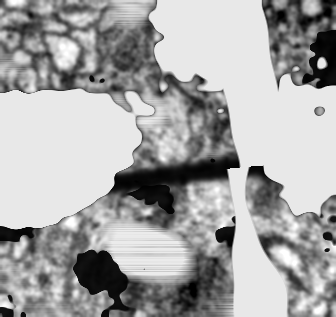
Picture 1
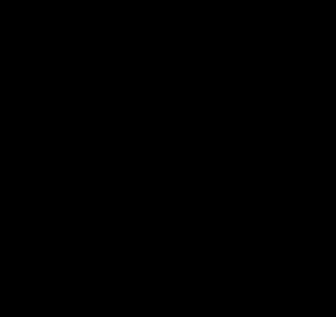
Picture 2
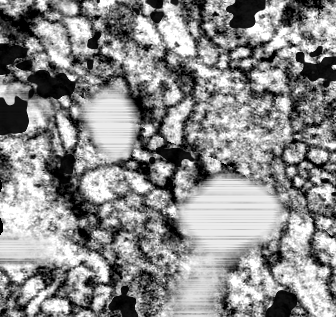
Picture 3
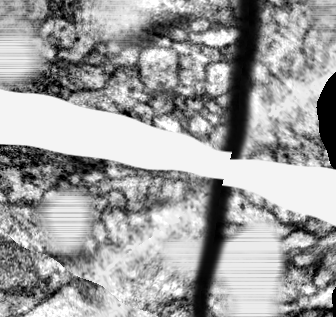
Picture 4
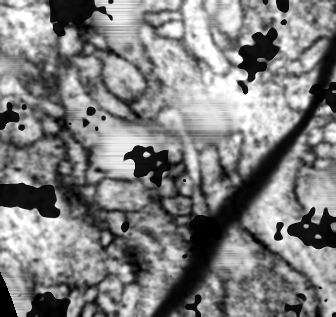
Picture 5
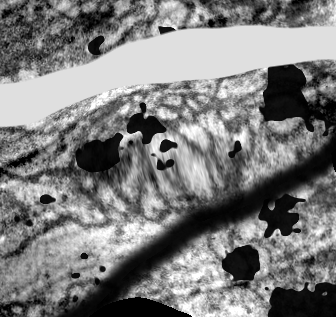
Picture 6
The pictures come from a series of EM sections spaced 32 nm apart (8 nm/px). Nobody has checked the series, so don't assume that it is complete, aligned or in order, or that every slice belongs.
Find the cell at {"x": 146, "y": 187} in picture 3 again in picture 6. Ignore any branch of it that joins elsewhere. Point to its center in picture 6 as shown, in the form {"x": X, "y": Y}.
{"x": 173, "y": 100}

